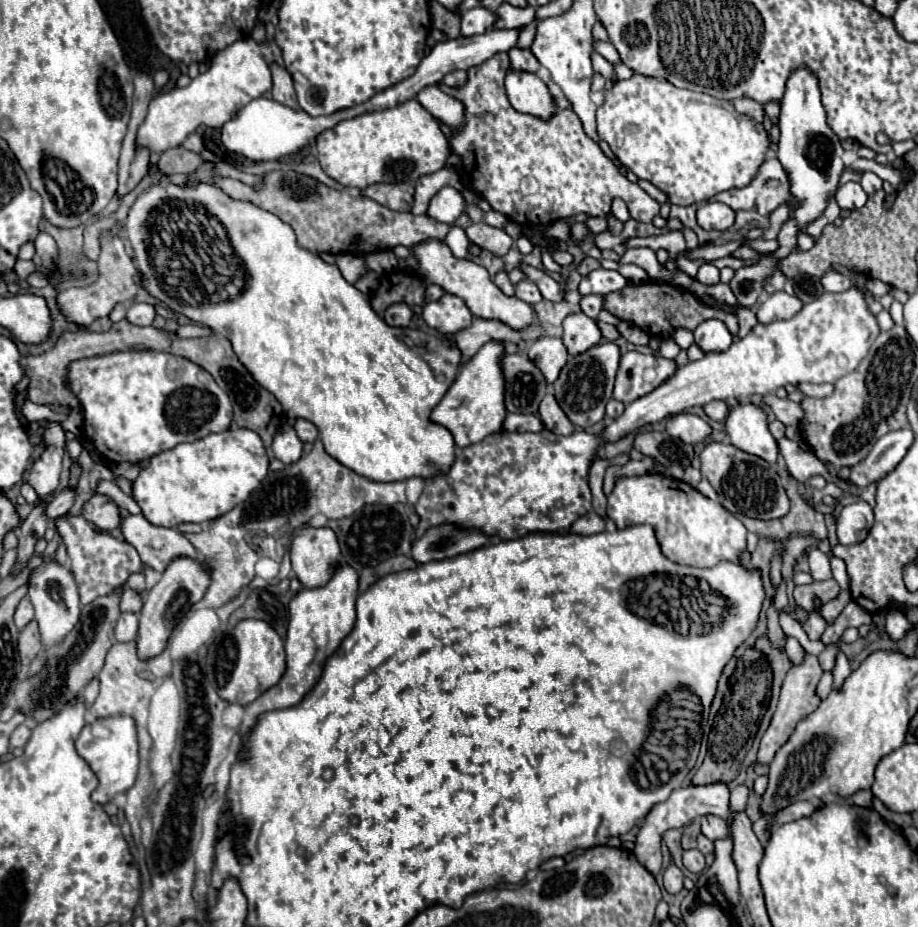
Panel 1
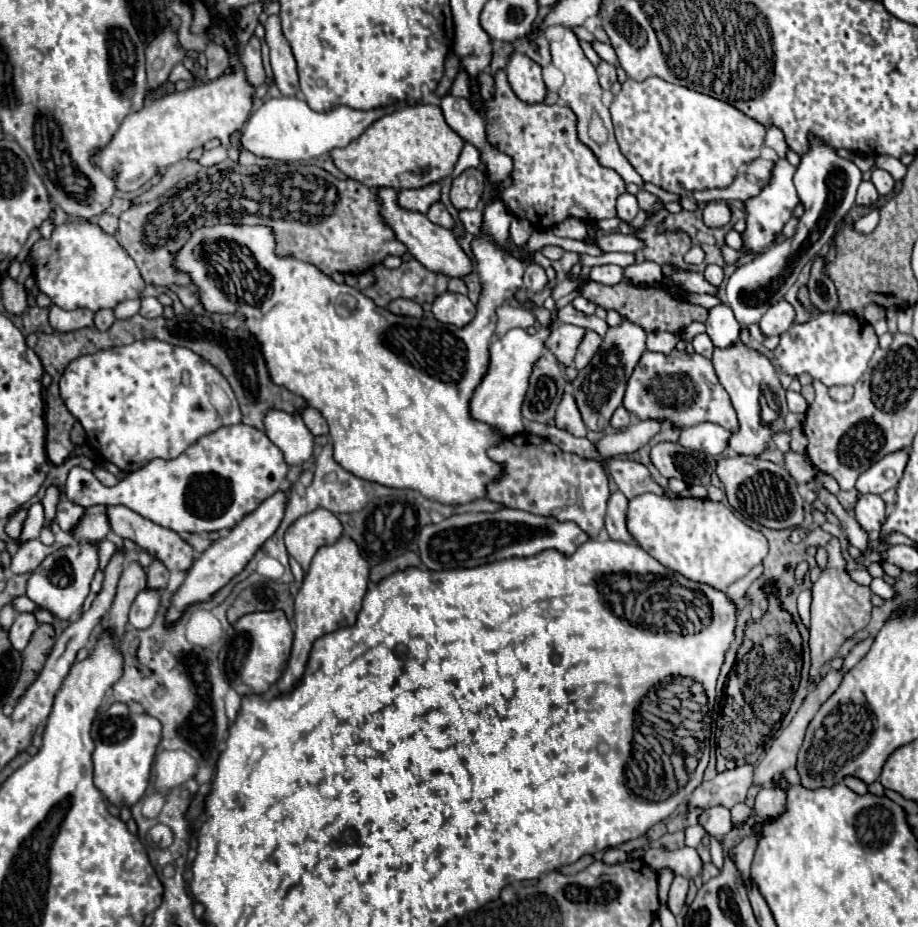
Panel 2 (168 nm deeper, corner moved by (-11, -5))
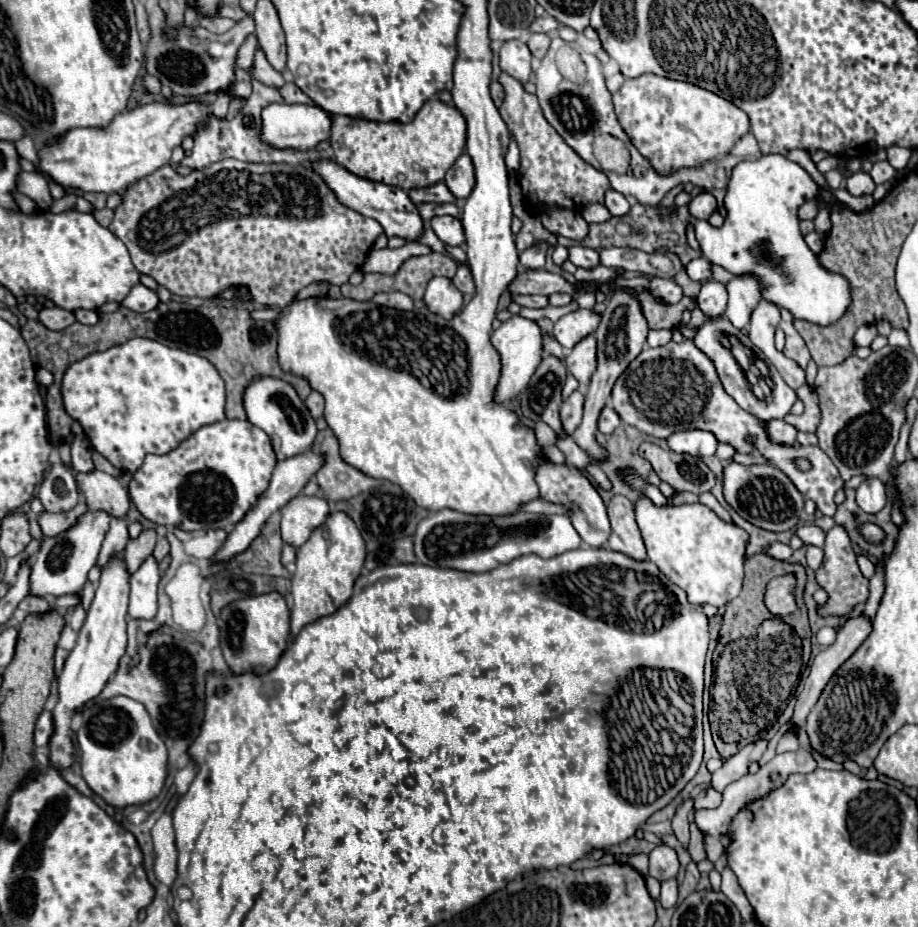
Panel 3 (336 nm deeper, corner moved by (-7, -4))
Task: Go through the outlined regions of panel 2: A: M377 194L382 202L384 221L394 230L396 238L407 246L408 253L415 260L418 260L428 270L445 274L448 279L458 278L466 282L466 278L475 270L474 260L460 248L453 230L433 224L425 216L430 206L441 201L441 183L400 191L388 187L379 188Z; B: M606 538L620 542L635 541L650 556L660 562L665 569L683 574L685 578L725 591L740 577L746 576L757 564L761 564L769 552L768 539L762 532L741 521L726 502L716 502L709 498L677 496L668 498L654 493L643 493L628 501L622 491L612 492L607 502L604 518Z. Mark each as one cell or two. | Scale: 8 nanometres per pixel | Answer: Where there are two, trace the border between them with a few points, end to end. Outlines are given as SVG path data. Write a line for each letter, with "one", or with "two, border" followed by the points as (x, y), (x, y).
A: two, border (397, 191), (396, 202), (398, 204), (405, 209), (425, 214)
B: two, border (629, 501), (626, 507), (625, 525), (634, 540)

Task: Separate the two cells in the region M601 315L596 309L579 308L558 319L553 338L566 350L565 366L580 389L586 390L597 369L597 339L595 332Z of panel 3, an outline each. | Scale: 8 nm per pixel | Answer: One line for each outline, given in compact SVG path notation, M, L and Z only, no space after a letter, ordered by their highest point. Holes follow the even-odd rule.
M579 308L558 319L553 327L553 338L566 351L572 350L580 340L595 334L601 315L596 309Z
M595 334L584 337L572 350L566 351L564 362L567 372L576 378L580 389L586 390L595 369L597 369L597 339Z

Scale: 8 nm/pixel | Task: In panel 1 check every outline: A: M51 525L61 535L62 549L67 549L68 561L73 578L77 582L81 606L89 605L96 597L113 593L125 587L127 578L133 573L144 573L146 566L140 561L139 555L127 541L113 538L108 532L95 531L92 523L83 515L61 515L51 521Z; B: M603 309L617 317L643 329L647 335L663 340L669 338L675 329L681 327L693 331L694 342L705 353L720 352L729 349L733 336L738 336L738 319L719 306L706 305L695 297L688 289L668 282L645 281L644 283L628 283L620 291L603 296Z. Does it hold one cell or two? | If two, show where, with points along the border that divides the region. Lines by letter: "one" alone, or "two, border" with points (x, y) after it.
A: one
B: two, border (692, 330), (706, 318), (717, 317), (732, 336)

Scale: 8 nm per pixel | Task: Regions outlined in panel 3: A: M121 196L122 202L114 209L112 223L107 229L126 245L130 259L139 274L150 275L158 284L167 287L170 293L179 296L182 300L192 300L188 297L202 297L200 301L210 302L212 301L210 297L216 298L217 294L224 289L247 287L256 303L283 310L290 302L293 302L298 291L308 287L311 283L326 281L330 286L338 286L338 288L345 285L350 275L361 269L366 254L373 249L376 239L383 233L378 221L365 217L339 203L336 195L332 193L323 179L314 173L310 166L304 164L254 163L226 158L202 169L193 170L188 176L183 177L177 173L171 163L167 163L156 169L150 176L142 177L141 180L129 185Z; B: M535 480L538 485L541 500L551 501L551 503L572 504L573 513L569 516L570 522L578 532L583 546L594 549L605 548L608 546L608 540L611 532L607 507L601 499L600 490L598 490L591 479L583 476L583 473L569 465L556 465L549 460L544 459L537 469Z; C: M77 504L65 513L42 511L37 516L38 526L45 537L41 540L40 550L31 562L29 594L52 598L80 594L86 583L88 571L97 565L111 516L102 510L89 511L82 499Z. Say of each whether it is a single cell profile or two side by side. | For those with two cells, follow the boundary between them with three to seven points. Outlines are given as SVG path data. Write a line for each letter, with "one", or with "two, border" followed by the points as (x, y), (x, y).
A: one
B: one
C: two, border (87, 510), (75, 523), (64, 531), (58, 532), (53, 536), (45, 536)

